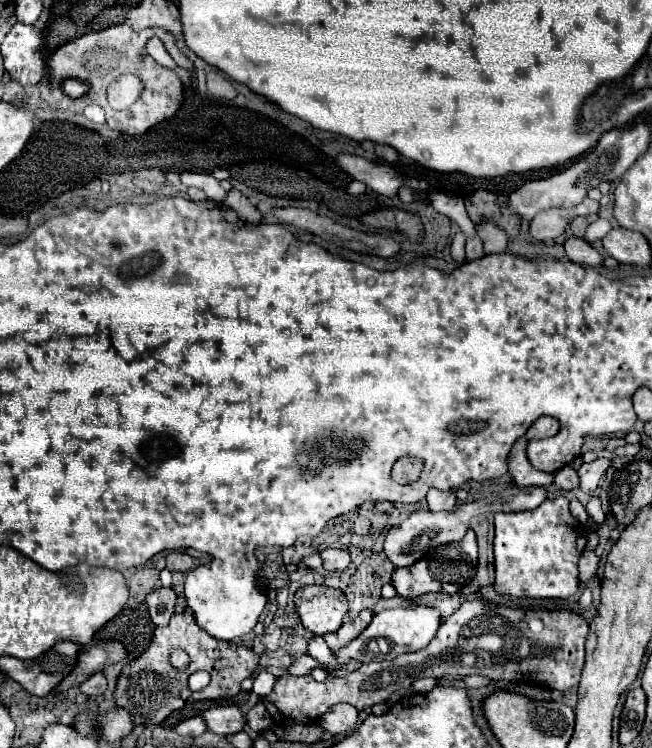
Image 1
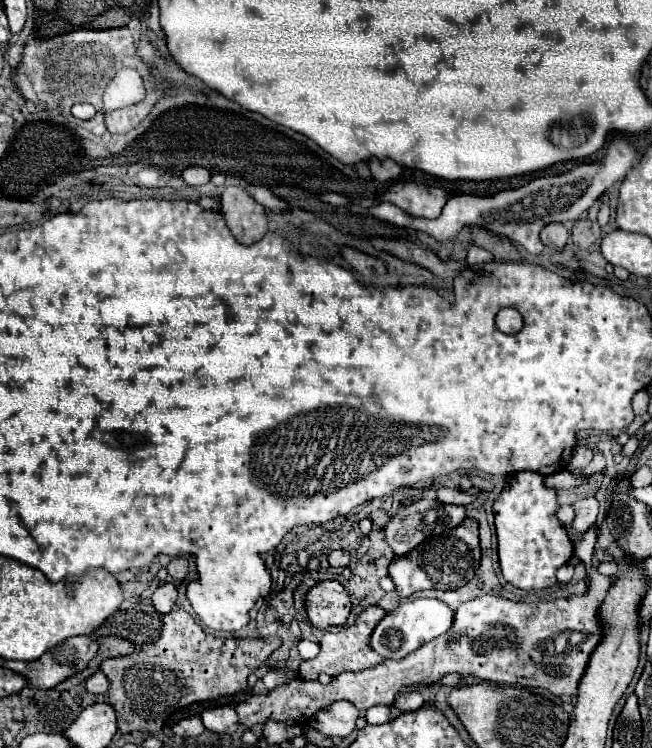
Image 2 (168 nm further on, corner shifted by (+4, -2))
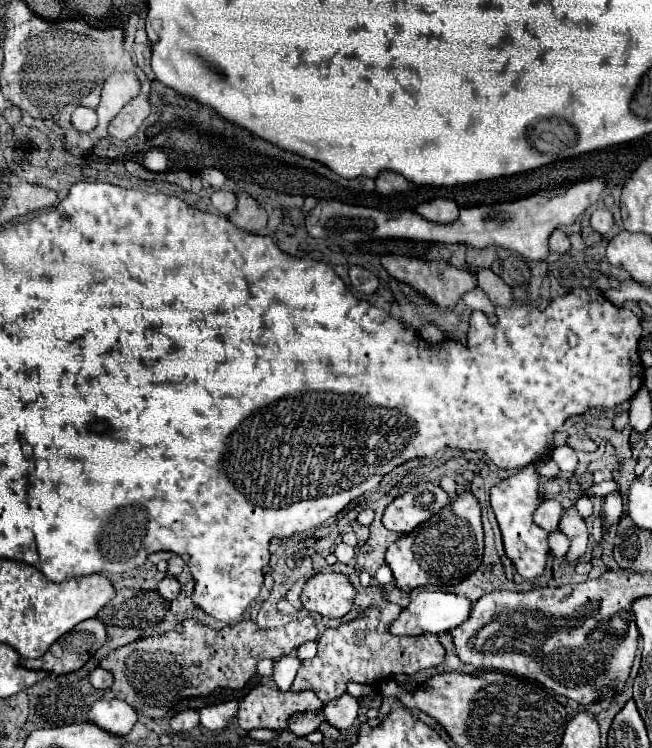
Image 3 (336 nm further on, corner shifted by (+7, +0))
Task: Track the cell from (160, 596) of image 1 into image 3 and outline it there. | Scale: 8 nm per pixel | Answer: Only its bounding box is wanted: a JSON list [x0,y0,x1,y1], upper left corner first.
[158,577,180,601]

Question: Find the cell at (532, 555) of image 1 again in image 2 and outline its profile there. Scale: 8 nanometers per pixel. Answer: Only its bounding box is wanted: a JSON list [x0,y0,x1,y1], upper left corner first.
[493,471,573,589]

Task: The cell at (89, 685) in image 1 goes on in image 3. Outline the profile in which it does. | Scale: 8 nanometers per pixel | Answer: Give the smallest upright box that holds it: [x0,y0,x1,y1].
[90,667,112,689]

